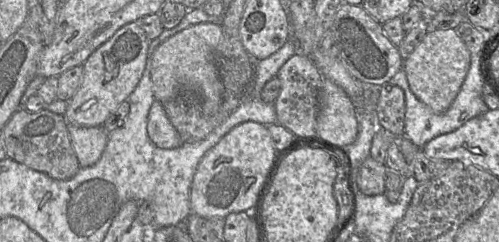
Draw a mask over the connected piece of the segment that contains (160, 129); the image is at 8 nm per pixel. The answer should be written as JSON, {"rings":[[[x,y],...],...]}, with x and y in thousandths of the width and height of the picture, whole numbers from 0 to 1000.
{"rings":[[[309,413],[297,471],[295,550],[319,612],[347,616],[367,595],[359,550],[339,496],[327,430]]]}

